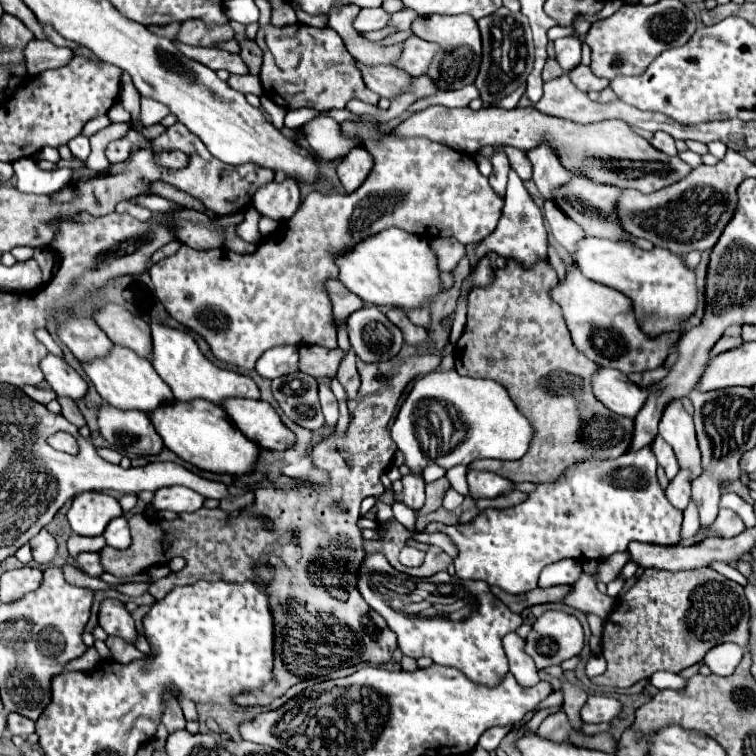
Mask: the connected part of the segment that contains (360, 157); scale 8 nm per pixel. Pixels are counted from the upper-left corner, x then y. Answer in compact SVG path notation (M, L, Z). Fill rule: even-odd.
M353 147L339 163L337 173L347 193L353 193L369 175L373 167L373 157L365 147Z

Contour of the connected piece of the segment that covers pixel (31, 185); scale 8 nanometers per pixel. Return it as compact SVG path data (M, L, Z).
M31 157L19 159L13 163L15 175L17 175L17 191L21 193L41 193L49 195L55 193L61 187L69 185L69 169L57 169L57 171L43 171L35 165Z

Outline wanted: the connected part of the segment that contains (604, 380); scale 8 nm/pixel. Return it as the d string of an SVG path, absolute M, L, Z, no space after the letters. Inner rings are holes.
M617 369L597 371L597 375L593 375L593 393L605 403L605 407L631 419L637 417L649 397L643 387L631 383L627 375Z

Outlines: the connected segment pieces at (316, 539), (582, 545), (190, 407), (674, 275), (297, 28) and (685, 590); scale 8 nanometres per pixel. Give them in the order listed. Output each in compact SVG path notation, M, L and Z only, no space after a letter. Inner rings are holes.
M405 345L397 357L385 363L369 365L357 359L361 389L355 399L347 402L351 425L345 437L331 435L311 451L311 461L329 473L329 487L297 485L291 489L257 489L255 503L247 507L245 515L231 519L231 527L227 527L227 515L221 509L181 513L175 521L159 519L159 529L157 519L133 515L129 519L133 535L131 547L117 551L107 545L99 551L101 567L119 579L131 579L151 565L165 565L175 555L185 557L187 565L181 571L151 583L149 593L155 599L163 599L165 593L177 585L189 585L199 579L225 579L237 583L253 579L265 585L271 601L269 605L275 611L273 685L269 683L261 691L241 695L237 699L239 705L269 705L299 681L323 677L357 663L383 665L391 661L391 655L397 649L397 637L387 627L385 619L363 603L355 589L355 573L365 557L361 531L357 527L359 505L365 497L379 497L385 491L381 473L391 465L393 453L397 451L387 427L405 385L413 377L435 371L439 363L437 349L427 351L425 345ZM255 515L273 519L275 529L267 529ZM257 563L271 563L277 567L271 583L265 583L251 573L251 567Z
M649 447L637 451L637 453L625 453L619 459L587 459L581 463L575 463L553 483L537 485L529 497L511 509L483 509L479 511L469 523L459 525L439 525L441 533L449 535L453 545L457 547L457 557L453 559L455 571L461 579L481 579L489 585L497 585L507 593L519 595L525 591L531 591L537 587L537 577L541 569L549 563L561 561L565 557L573 559L597 559L603 561L609 555L617 551L625 551L629 541L643 541L653 545L670 546L673 543L673 535L679 533L683 511L677 511L669 499L665 497L665 491L661 489L657 475L657 461ZM619 463L619 481L623 485L615 485L615 473Z
M197 399L197 403L167 403L149 417L165 447L177 453L183 461L211 473L245 475L253 469L259 457L259 445L241 435L241 431L223 411L223 407L213 407L213 403L201 403L201 399Z
M585 237L577 243L577 249L575 253L571 253L571 259L575 267L579 267L579 271L591 281L609 285L611 289L617 289L623 295L627 295L635 303L637 321L641 323L641 329L647 335L655 337L671 329L689 329L687 319L697 305L695 273L685 267L679 255L673 255L671 251L665 251L661 247L645 251L637 245Z
M301 23L287 27L267 25L259 29L255 43L263 51L263 67L259 77L265 95L285 109L299 109L307 105L313 105L319 111L343 109L353 97L371 105L377 105L379 101L377 93L365 89L361 72L355 68L356 60L343 45L341 37L329 27L323 31Z
M649 567L643 571L637 583L621 595L619 605L605 619L603 657L607 659L607 671L591 681L605 687L631 687L641 679L649 679L657 671L681 673L683 669L703 661L705 651L727 641L741 647L747 647L749 643L749 603L739 583L723 577L711 567L675 573Z

